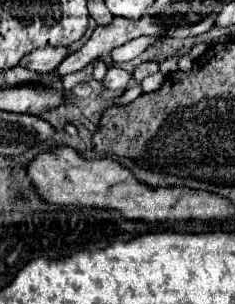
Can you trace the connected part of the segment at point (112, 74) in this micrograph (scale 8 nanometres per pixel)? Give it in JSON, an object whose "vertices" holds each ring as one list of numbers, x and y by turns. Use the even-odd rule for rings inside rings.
{"vertices":[[110,67,102,83,110,91,124,91,128,87,130,79,132,79,130,71,124,71,124,69,118,69,118,67]]}

